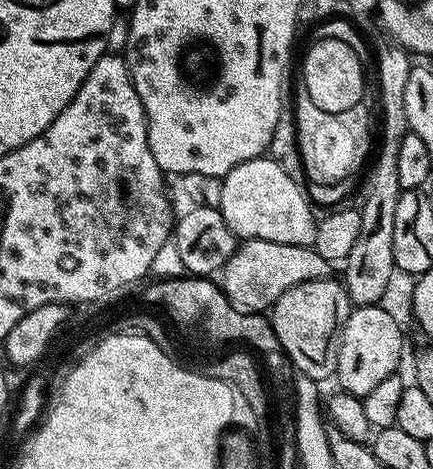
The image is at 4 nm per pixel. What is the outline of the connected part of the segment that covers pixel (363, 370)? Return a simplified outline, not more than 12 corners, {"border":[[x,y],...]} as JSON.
{"border":[[384,306],[351,309],[335,383],[363,398],[397,375],[404,332]]}

